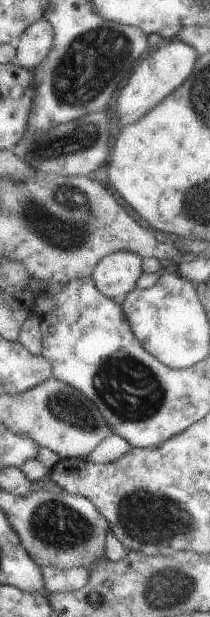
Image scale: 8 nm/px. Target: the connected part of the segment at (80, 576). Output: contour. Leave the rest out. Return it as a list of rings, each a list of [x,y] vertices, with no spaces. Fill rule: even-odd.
[[[41,566],[43,588],[45,595],[55,592],[71,592],[79,590],[88,581],[88,569],[83,567],[55,568]]]

